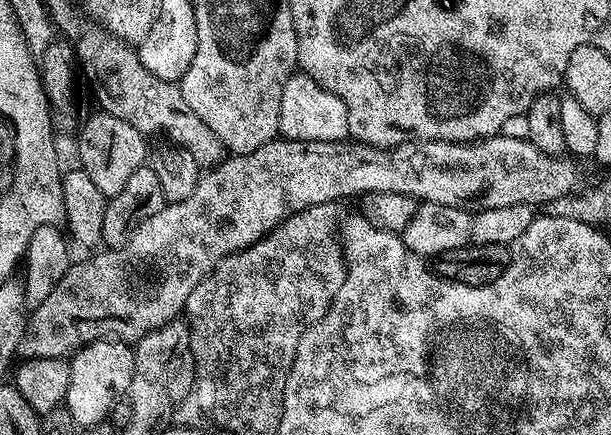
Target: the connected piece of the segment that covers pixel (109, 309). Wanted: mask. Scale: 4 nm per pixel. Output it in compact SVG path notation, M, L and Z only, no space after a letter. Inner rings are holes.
M501 134L468 144L444 142L443 140L410 140L407 144L401 144L395 148L377 148L371 144L359 144L350 138L337 140L336 142L308 142L307 140L287 140L285 138L272 139L264 146L260 146L260 150L252 150L248 154L240 154L239 156L227 155L221 164L215 164L213 168L203 171L196 182L196 190L192 190L192 194L188 194L188 198L184 198L184 202L166 203L160 210L160 214L152 214L152 218L140 222L140 226L130 235L128 242L124 246L98 250L102 252L95 251L93 254L90 254L95 254L95 256L90 256L87 260L80 261L79 264L78 261L71 263L70 269L64 274L64 278L60 278L60 282L56 282L56 290L52 290L52 294L48 294L48 298L44 298L44 302L40 302L40 306L36 306L29 313L26 329L24 330L24 338L20 338L18 356L22 360L56 358L57 356L70 358L73 357L75 352L97 340L119 340L131 346L137 344L139 340L144 339L148 334L152 334L152 330L160 330L160 326L179 319L185 313L188 294L192 294L192 290L196 290L196 286L200 286L202 279L224 257L231 256L237 252L243 252L245 248L252 247L255 242L265 238L273 228L277 228L288 217L295 216L298 212L305 210L305 208L311 208L317 204L333 205L335 203L334 200L346 200L349 196L360 198L369 192L408 194L419 202L439 204L440 206L456 206L460 210L471 214L483 212L484 210L496 210L500 206L516 206L517 204L528 204L531 206L542 204L542 206L548 206L556 198L567 196L575 191L573 163L575 164L573 159L563 158L562 156L549 156L540 150L536 150L536 146L532 146L527 139L508 138Z

